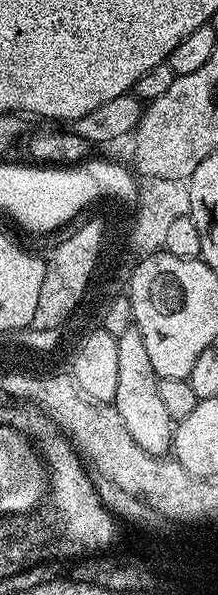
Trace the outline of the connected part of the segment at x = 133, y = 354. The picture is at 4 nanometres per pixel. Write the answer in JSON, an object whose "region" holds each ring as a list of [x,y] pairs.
{"region":[[[137,326],[120,334],[116,342],[118,371],[116,377],[116,398],[112,401],[114,409],[124,418],[132,442],[140,446],[149,456],[165,457],[171,451],[174,439],[174,424],[168,418],[168,410],[162,405],[158,390],[159,378],[152,370],[148,350],[144,347],[144,338]]]}

